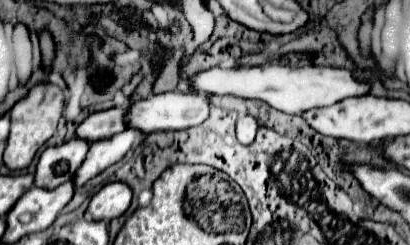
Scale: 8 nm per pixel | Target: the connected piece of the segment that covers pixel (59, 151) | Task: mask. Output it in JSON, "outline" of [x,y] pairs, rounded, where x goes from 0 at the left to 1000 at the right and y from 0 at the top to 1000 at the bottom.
{"outline":[[[183,563],[159,588],[115,604],[95,637],[80,759],[129,776],[144,751],[163,743],[183,710],[193,669],[207,653],[212,604],[217,588],[202,588],[202,571],[183,571]]]}

